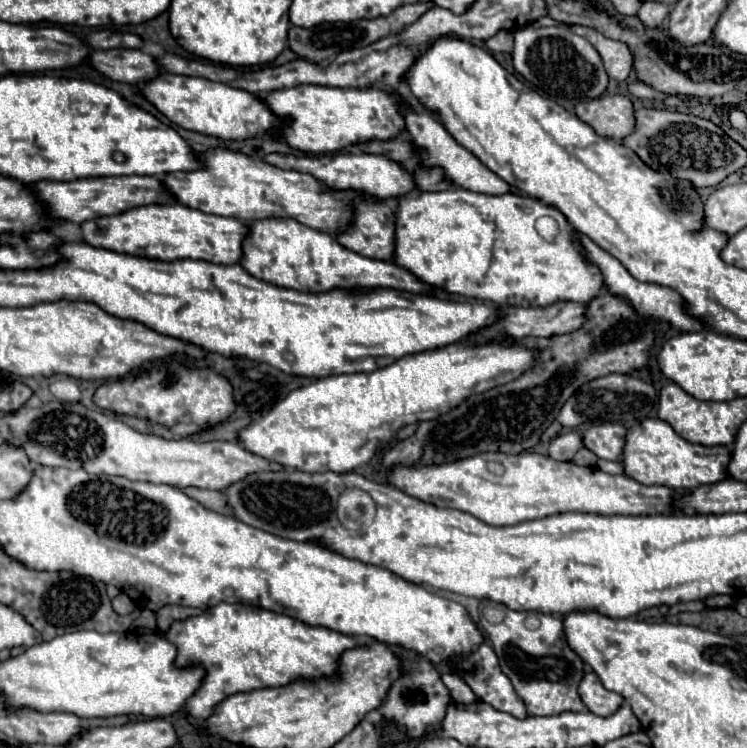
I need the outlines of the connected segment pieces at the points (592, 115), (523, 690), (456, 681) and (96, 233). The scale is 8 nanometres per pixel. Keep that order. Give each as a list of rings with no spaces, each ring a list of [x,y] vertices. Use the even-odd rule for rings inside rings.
[[[602,95],[576,105],[576,115],[592,125],[598,135],[622,141],[634,131],[634,105],[624,95]]]
[[[496,603],[490,607],[502,611],[502,619],[498,623],[492,623],[482,613],[480,623],[488,631],[492,649],[500,659],[500,667],[510,677],[528,713],[560,715],[564,711],[582,711],[584,703],[578,695],[578,683],[584,677],[584,661],[568,645],[556,645],[560,635],[564,633],[562,617],[544,615],[544,613],[520,613]],[[532,617],[538,619],[534,621],[538,623],[538,627],[532,627]]]
[[[444,673],[442,675],[442,683],[450,689],[450,699],[454,703],[468,705],[468,703],[474,703],[476,701],[476,695],[472,693],[472,689],[456,673]]]
[[[178,201],[166,205],[148,205],[124,211],[114,217],[98,217],[82,223],[84,241],[94,247],[112,249],[116,253],[140,255],[160,261],[174,259],[204,259],[210,263],[232,265],[242,259],[242,241],[248,237],[248,225],[234,217],[220,217],[202,213],[180,205]]]

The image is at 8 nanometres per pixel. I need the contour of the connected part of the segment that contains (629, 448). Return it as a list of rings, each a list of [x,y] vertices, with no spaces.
[[[644,419],[642,423],[628,429],[624,447],[624,469],[626,475],[644,485],[664,485],[676,491],[696,489],[698,485],[718,483],[728,479],[730,449],[724,445],[706,447],[682,439],[672,427],[662,419]]]

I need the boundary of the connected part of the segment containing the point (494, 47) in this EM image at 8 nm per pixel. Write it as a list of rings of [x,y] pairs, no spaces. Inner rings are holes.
[[[500,31],[494,37],[486,39],[484,45],[492,53],[494,51],[506,51],[506,53],[510,53],[512,51],[512,45],[514,45],[514,35],[512,35],[512,31]]]

